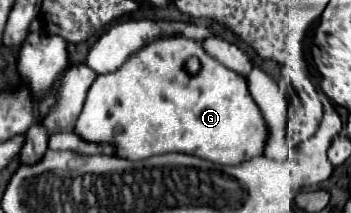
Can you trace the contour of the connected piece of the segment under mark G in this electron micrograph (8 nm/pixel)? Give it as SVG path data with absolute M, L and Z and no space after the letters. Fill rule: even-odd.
M173 35L147 43L121 69L99 75L87 93L73 133L53 135L49 149L111 155L115 147L115 155L129 161L165 153L187 153L219 165L239 165L263 155L267 137L265 117L253 97L249 97L245 77L213 59L201 41ZM187 57L199 57L201 71L197 75L189 75L183 69Z

